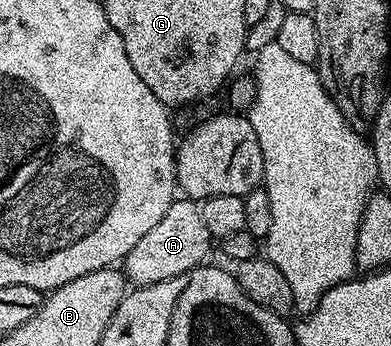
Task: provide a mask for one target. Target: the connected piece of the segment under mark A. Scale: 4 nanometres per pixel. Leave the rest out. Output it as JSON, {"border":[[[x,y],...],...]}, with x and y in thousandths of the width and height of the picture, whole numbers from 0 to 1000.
{"border":[[[445,572],[437,604],[417,616],[407,650],[394,650],[345,705],[345,720],[320,737],[315,792],[332,821],[350,829],[396,824],[407,812],[458,801],[458,789],[478,789],[532,751],[524,746],[535,737],[535,702],[540,705],[540,685],[529,673],[529,650],[519,650],[512,595],[486,572]]]}

